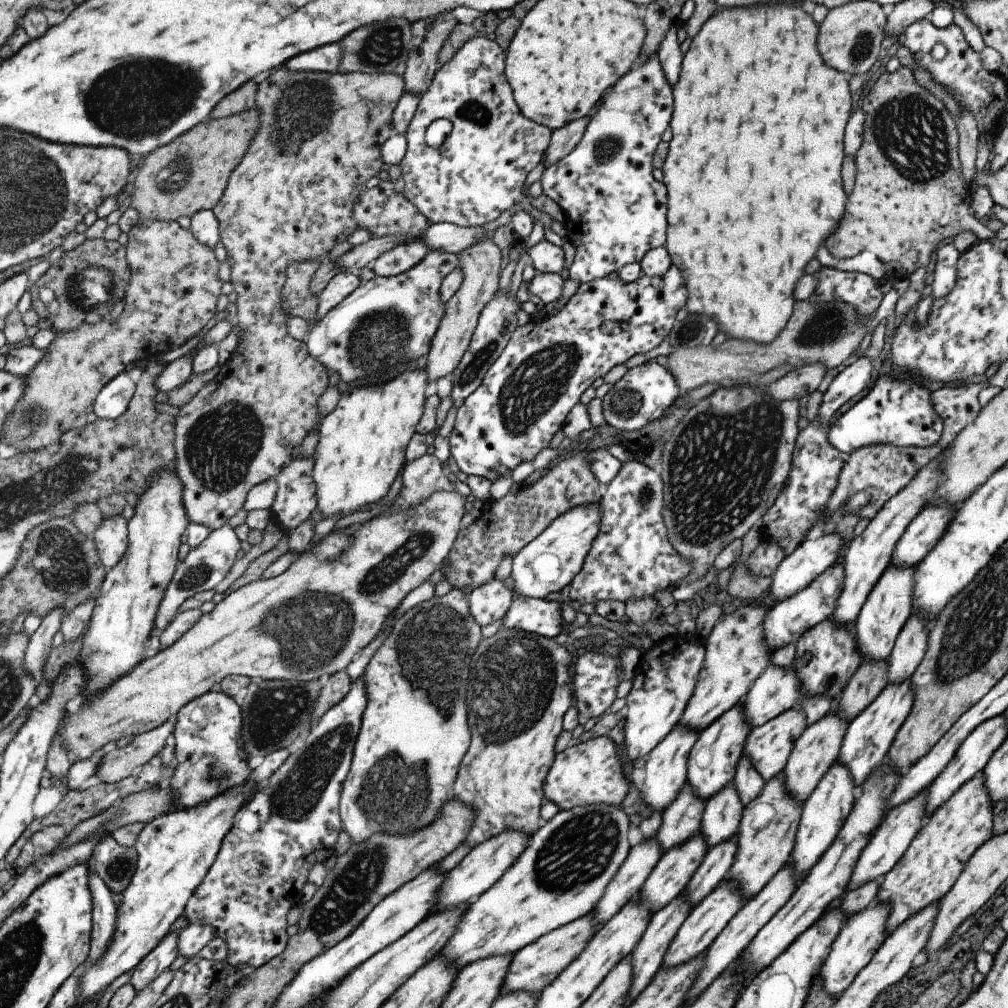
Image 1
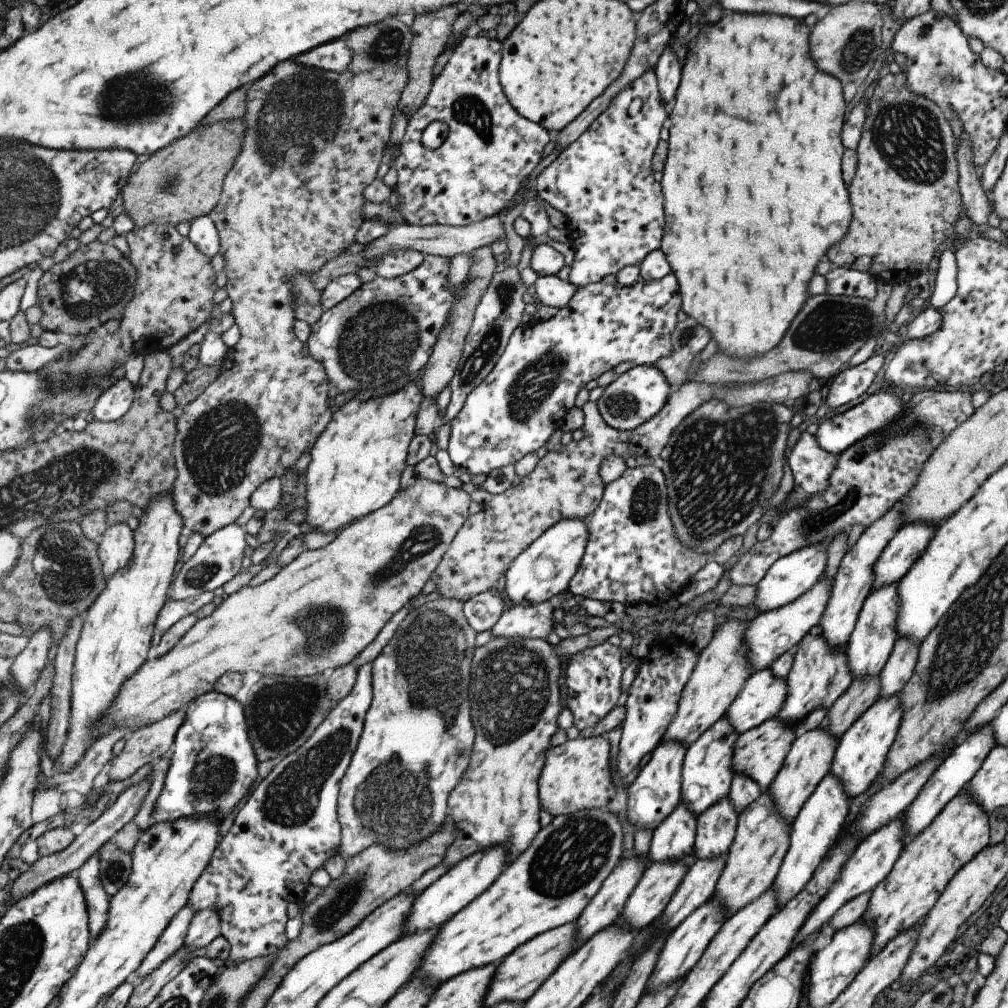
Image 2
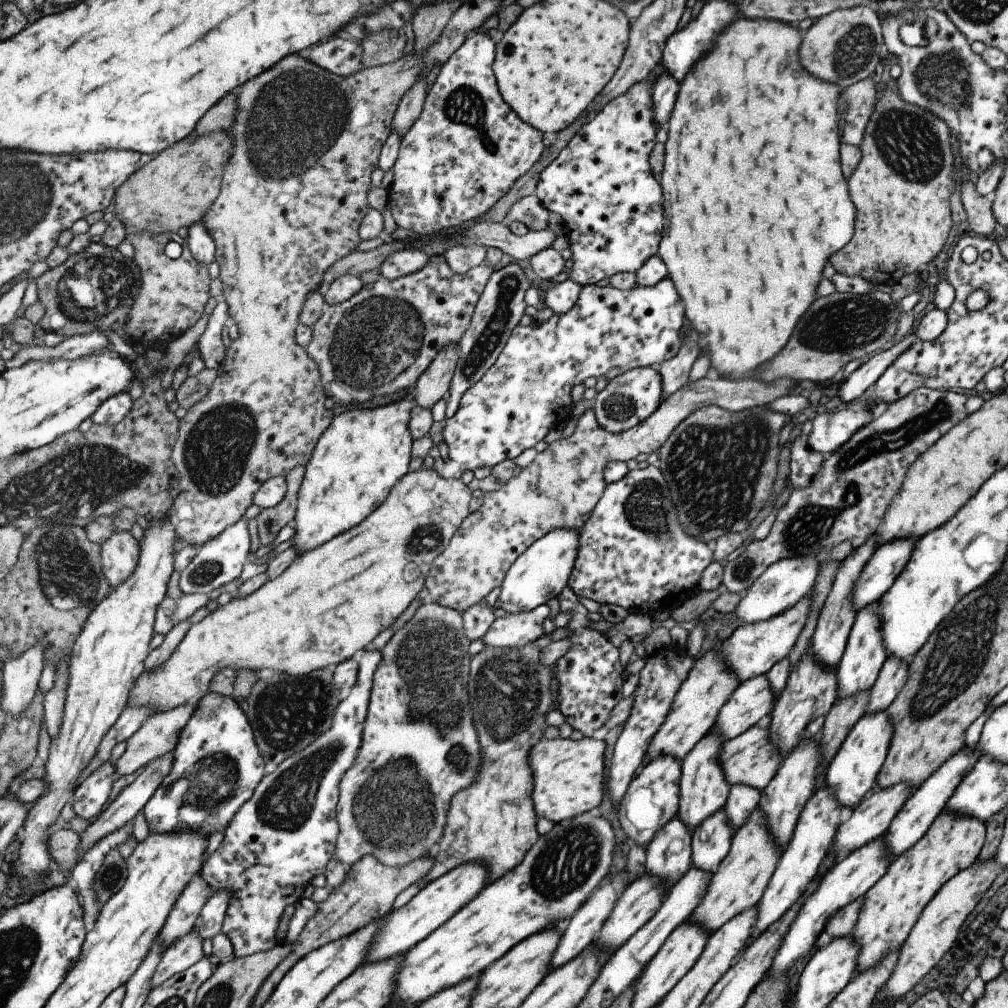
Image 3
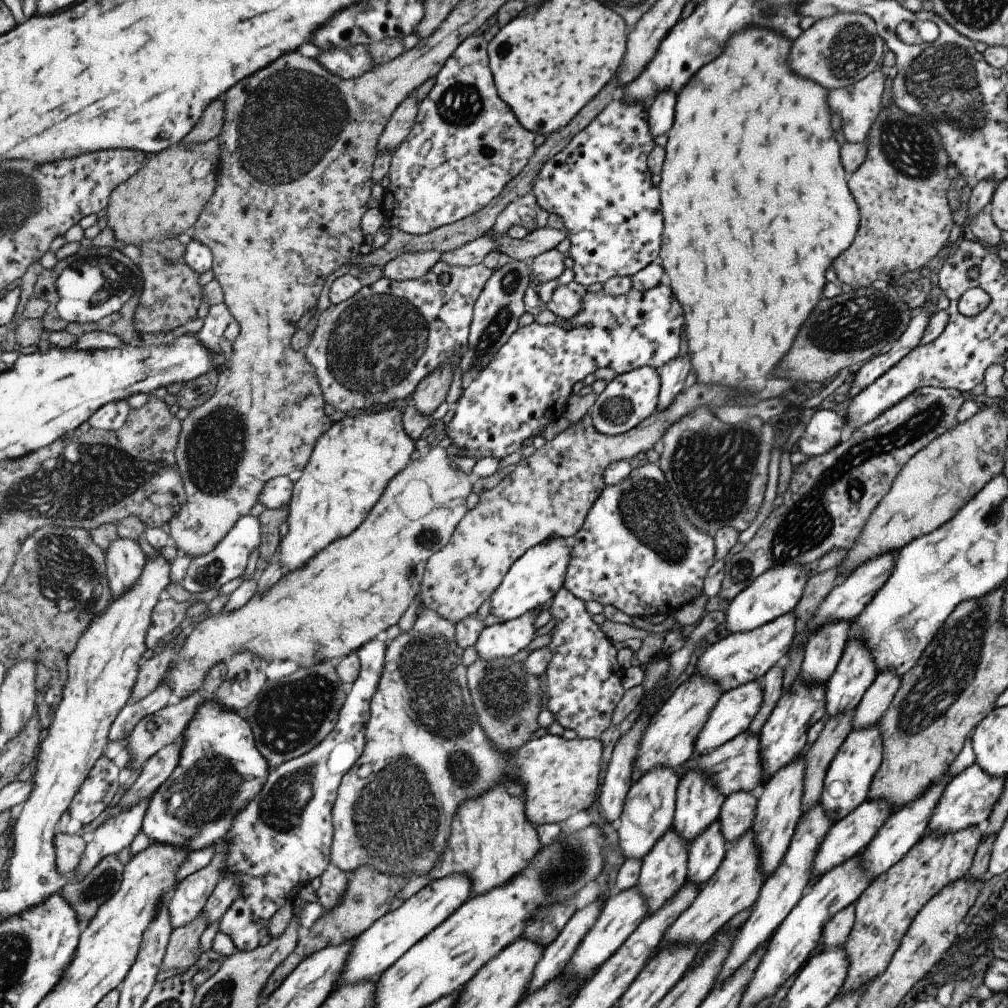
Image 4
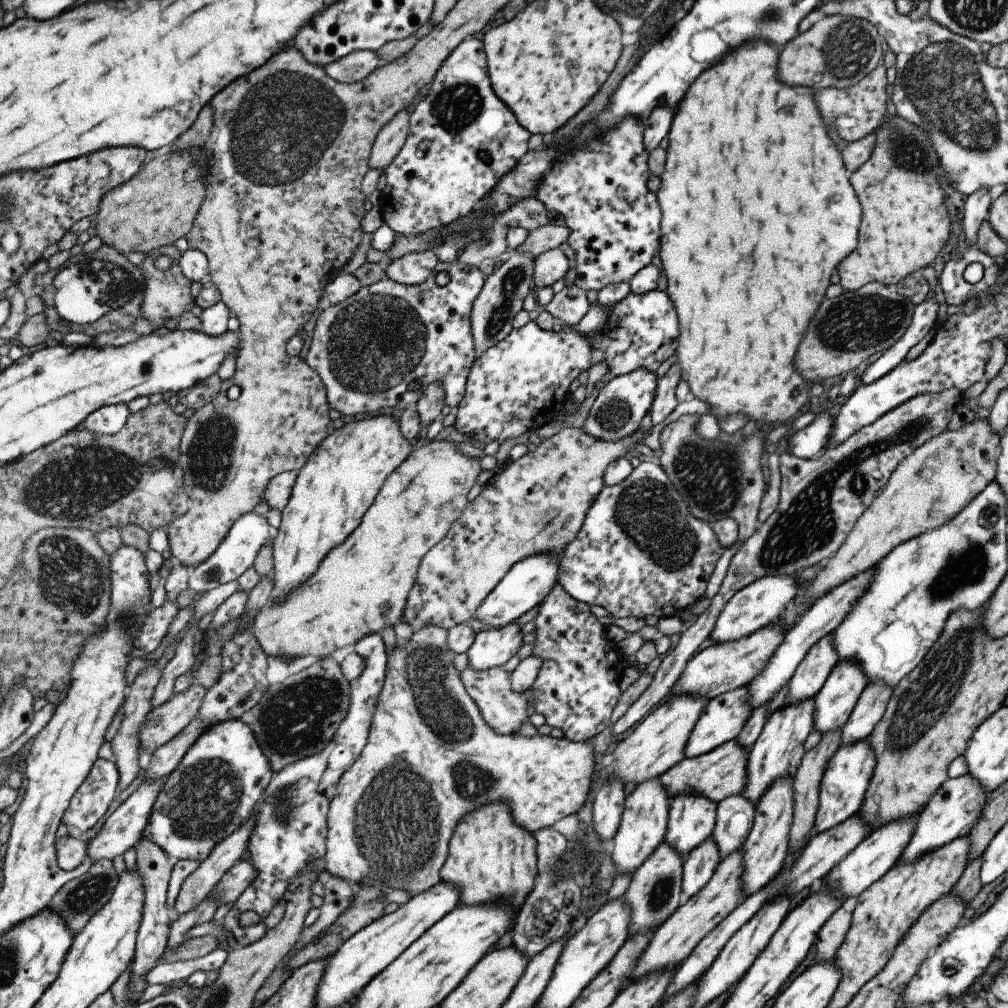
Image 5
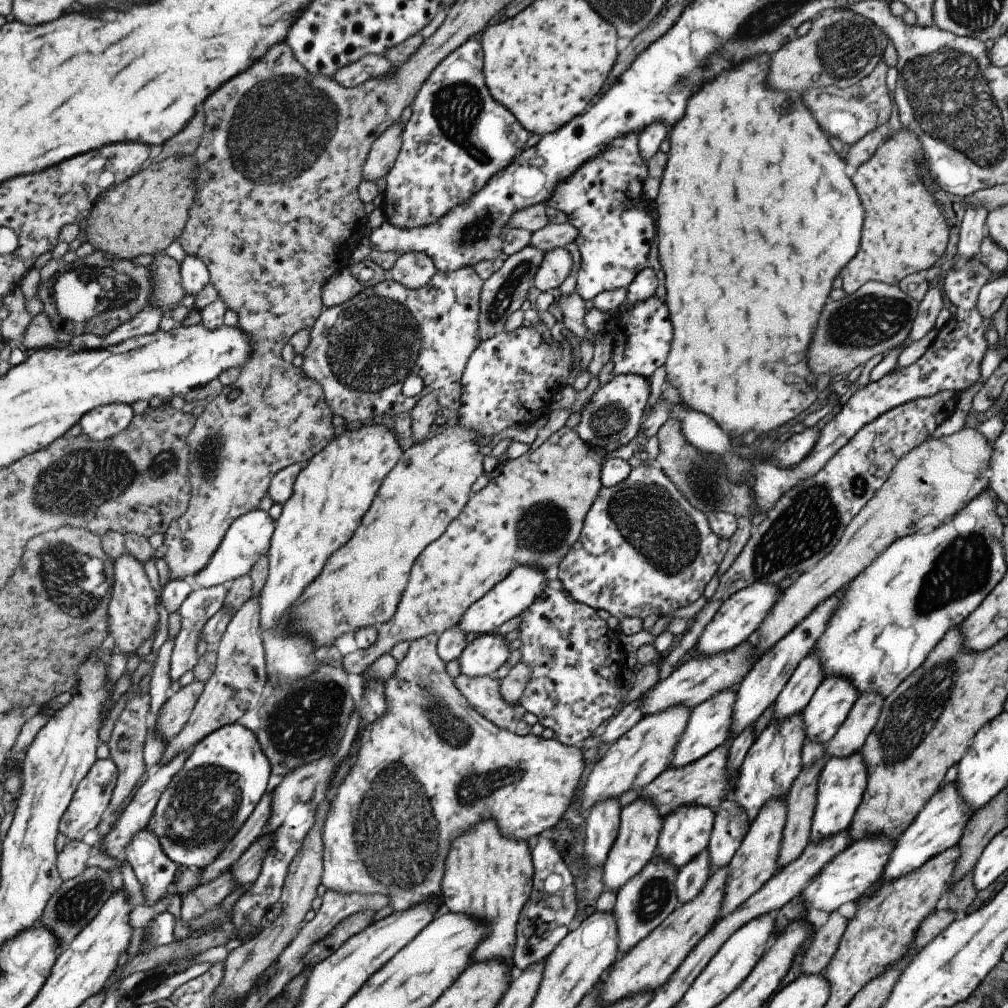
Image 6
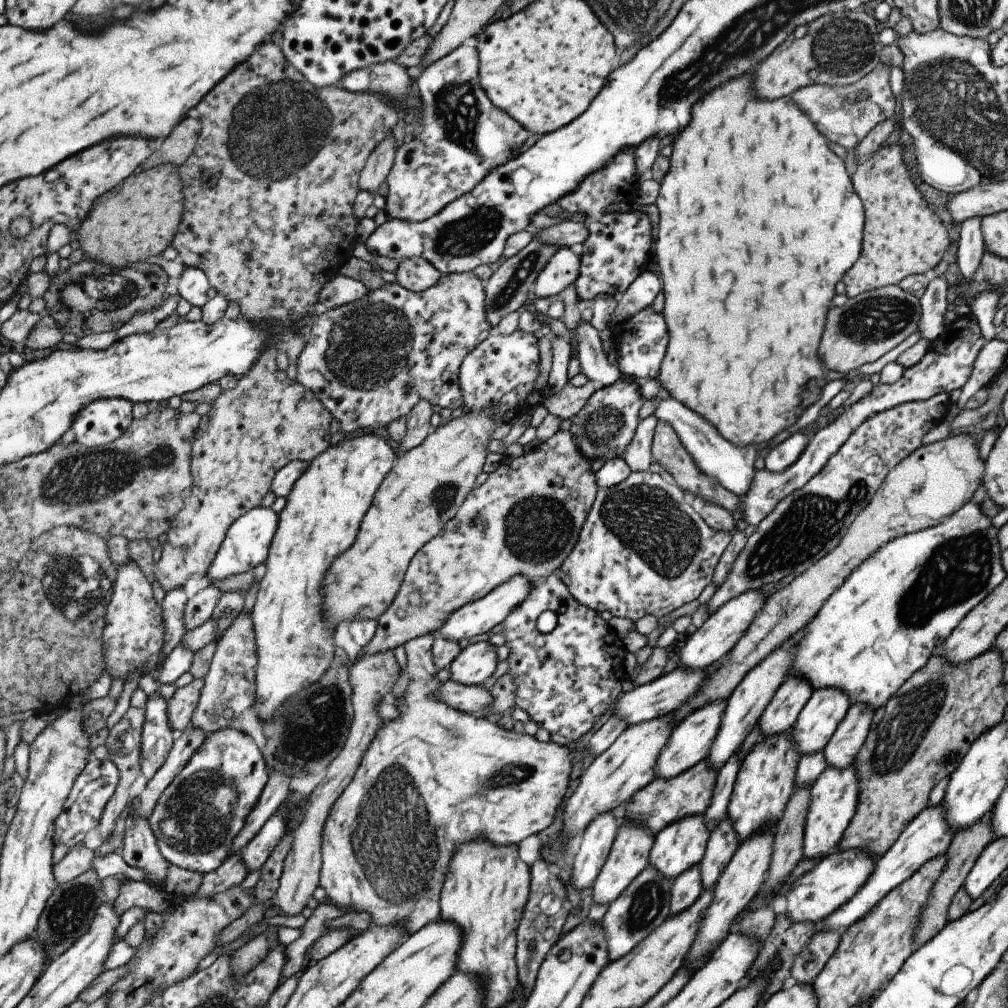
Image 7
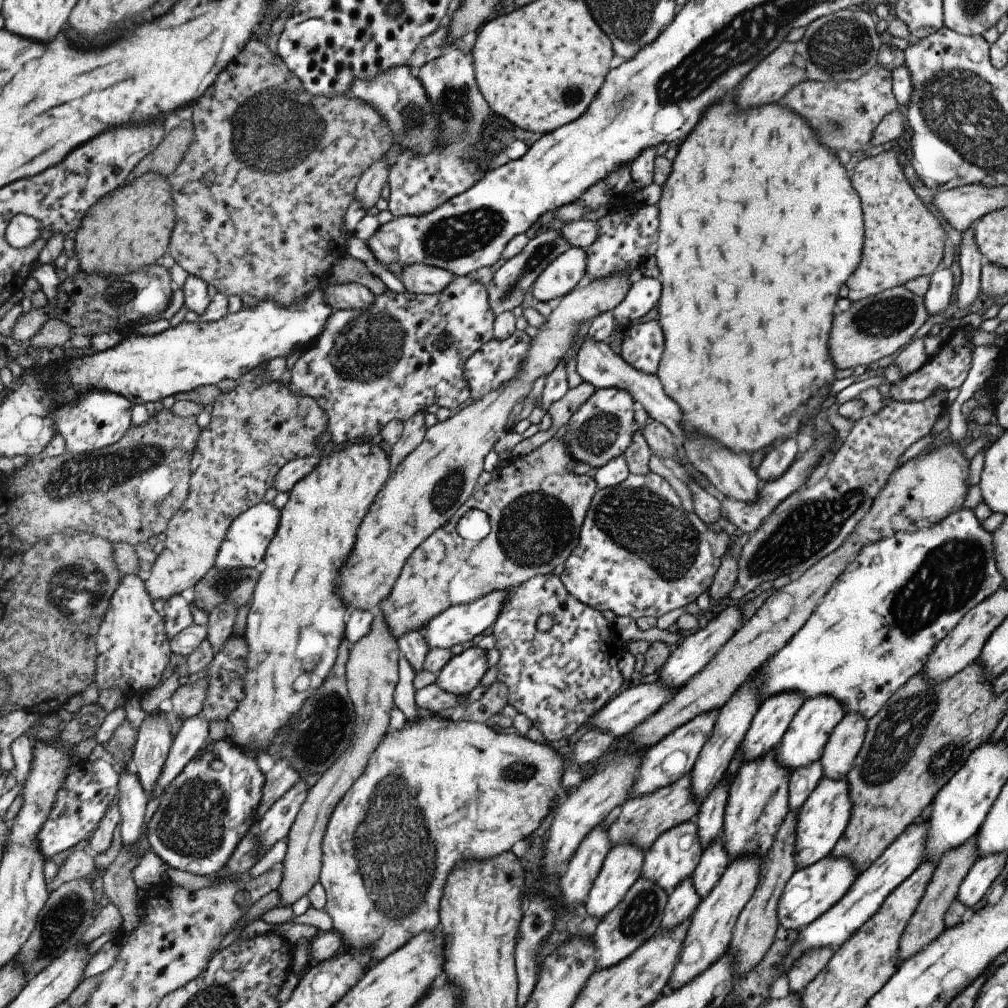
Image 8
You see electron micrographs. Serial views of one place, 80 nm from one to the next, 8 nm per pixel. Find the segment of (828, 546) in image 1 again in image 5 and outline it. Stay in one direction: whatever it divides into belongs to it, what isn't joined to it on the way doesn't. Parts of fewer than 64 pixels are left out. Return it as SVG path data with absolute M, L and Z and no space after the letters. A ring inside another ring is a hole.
M775 574L758 578L751 584L740 588L725 603L713 625L710 636L713 638L714 643L737 640L777 620L794 599L799 584L791 575Z

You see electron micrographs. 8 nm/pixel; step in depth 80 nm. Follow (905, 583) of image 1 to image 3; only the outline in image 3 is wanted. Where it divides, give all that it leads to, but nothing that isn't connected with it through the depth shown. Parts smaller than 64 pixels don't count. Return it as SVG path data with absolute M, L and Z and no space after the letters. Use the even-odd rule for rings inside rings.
M879 599L870 602L870 605L856 612L844 651L835 668L838 690L836 700L869 690L885 662L886 648L882 639L881 623L878 621L878 614L876 613L878 602Z

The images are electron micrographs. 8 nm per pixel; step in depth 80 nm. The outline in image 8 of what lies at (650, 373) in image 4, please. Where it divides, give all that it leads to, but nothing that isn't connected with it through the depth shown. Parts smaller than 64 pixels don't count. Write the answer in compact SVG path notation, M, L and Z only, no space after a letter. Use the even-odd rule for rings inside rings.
M595 389L595 392L578 408L566 424L565 435L561 440L568 446L568 453L579 463L585 463L598 469L609 459L618 457L630 443L633 433L639 428L633 419L633 411L637 408L631 395L623 389Z

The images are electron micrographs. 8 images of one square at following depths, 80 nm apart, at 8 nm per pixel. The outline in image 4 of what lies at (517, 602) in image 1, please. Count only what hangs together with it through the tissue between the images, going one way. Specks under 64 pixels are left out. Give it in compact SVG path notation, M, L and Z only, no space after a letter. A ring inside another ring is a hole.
M533 609L517 618L486 626L473 644L478 657L486 661L505 659L527 647L535 638L536 629L532 624L538 614L538 610Z

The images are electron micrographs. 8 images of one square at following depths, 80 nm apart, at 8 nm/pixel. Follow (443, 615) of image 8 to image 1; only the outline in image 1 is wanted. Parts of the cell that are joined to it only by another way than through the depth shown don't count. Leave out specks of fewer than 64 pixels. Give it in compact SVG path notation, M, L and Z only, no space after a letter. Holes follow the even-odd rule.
M585 503L570 508L513 555L508 584L516 596L543 599L549 592L564 593L569 581L581 570L587 551L597 536L600 527L598 504Z

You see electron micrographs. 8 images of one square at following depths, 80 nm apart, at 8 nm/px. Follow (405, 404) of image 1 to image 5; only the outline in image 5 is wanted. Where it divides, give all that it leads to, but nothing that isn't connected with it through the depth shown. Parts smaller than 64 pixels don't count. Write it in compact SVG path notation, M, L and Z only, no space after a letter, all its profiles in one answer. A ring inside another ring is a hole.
M381 415L350 421L317 447L315 454L299 471L291 500L281 512L281 526L276 531L274 540L273 572L276 581L271 605L289 599L307 579L312 578L319 571L328 552L343 544L359 528L363 516L380 495L381 485L385 479L409 456L410 452L411 446L407 439L401 436L399 422L392 416Z

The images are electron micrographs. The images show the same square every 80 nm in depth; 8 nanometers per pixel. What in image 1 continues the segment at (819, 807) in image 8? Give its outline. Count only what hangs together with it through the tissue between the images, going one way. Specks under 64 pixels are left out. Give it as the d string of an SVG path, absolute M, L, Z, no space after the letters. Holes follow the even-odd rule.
M910 677L898 683L887 683L875 700L850 720L841 741L837 762L849 769L857 788L868 778L869 773L884 764L894 736L913 706L914 690L911 686Z

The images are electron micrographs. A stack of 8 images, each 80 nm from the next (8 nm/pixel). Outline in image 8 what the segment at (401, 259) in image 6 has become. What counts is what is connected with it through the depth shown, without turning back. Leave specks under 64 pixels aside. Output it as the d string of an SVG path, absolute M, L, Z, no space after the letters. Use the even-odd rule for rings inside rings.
M419 263L403 266L400 274L404 290L416 295L435 294L452 278L450 272Z

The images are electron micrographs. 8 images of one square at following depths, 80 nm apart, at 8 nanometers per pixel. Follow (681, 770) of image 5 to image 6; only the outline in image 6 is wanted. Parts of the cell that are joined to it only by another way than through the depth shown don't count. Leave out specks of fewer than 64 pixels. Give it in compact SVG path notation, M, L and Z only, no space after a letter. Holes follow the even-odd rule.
M725 742L716 746L711 752L689 764L680 767L667 767L647 786L644 786L639 793L656 804L662 817L674 808L688 804L704 806L715 812L724 796L733 790L732 778L726 769L728 744L729 742Z

